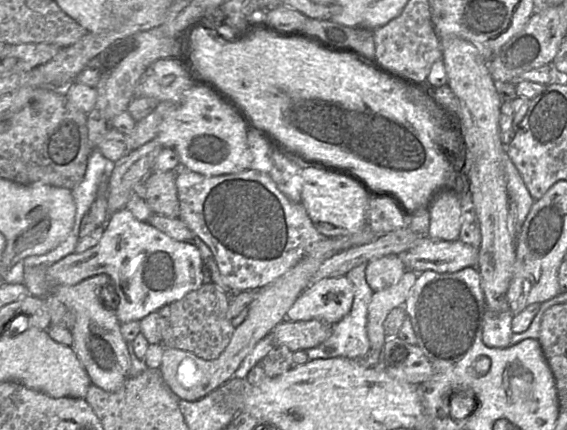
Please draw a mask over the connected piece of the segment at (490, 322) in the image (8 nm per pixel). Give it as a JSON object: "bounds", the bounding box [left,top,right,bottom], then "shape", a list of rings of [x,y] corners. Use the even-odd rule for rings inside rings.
{"bounds":[483,309,513,348],"shape":[[[485,309],[483,342],[485,345],[494,348],[505,348],[510,346],[513,314],[510,310],[504,312],[494,312]]]}

